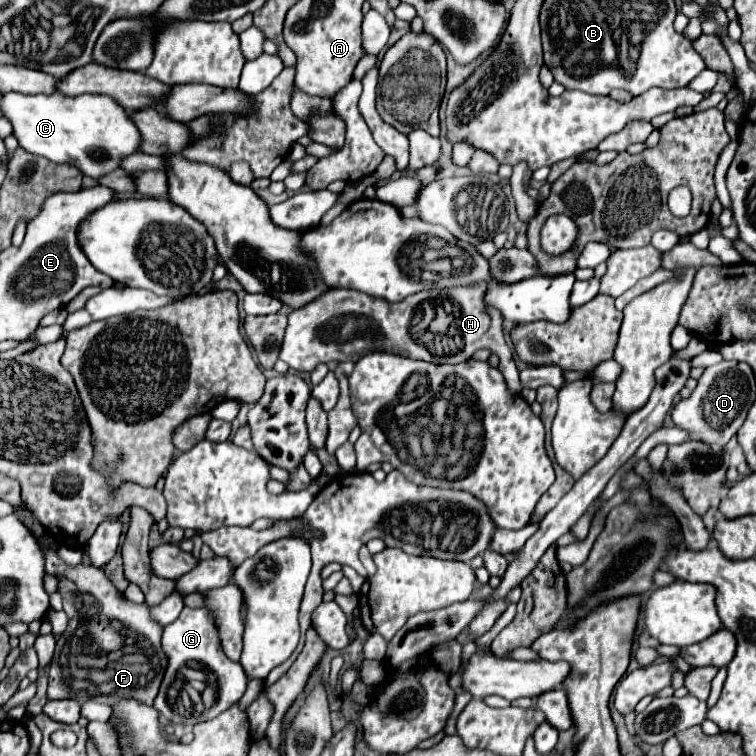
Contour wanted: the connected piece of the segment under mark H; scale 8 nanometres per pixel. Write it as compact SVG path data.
M486 282L468 284L468 286L452 286L452 288L430 288L418 294L406 296L400 302L382 302L382 298L366 298L366 294L354 294L354 290L326 290L314 302L308 302L302 308L296 308L288 314L288 328L284 336L284 344L280 350L280 360L284 360L294 372L312 372L318 364L330 362L358 362L362 356L372 352L390 352L414 360L426 360L434 364L460 364L480 348L488 348L500 356L500 370L506 378L510 390L520 392L518 368L512 358L512 350L506 346L502 332L502 314L498 308L484 302Z

